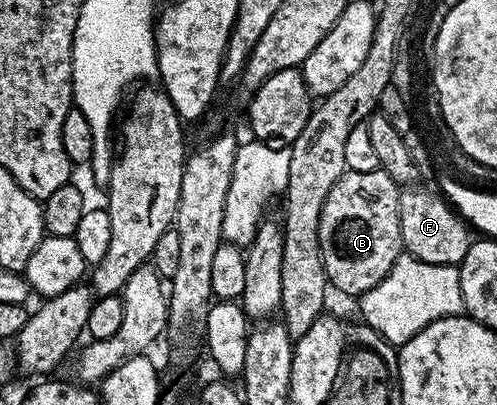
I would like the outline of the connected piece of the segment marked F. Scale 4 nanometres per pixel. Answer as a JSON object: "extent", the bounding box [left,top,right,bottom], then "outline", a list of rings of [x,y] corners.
{"extent":[399,186,471,266],"outline":[[[410,186],[399,191],[402,246],[409,255],[415,256],[420,262],[436,266],[457,266],[470,249],[471,229],[466,220],[437,191],[434,192],[425,192],[422,186]]]}

